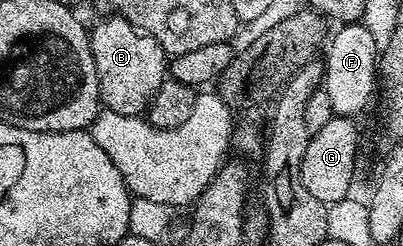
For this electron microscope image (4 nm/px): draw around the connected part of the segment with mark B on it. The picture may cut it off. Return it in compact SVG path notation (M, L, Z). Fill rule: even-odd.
M106 16L89 27L90 47L96 64L101 105L123 116L145 115L156 88L168 77L166 49L151 34L138 30L126 18Z

